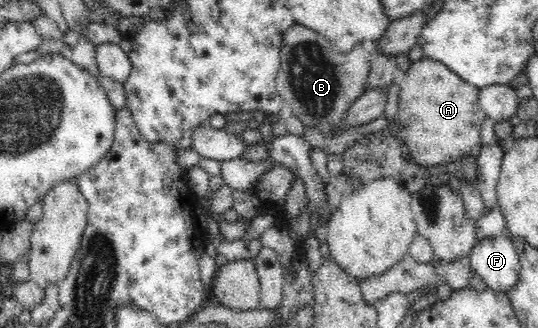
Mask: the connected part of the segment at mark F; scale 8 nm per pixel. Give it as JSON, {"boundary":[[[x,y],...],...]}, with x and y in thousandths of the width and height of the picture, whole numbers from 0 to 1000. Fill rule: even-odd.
{"boundary":[[[946,713],[892,732],[872,765],[877,829],[901,857],[907,881],[924,893],[950,890],[965,854],[965,784]]]}

